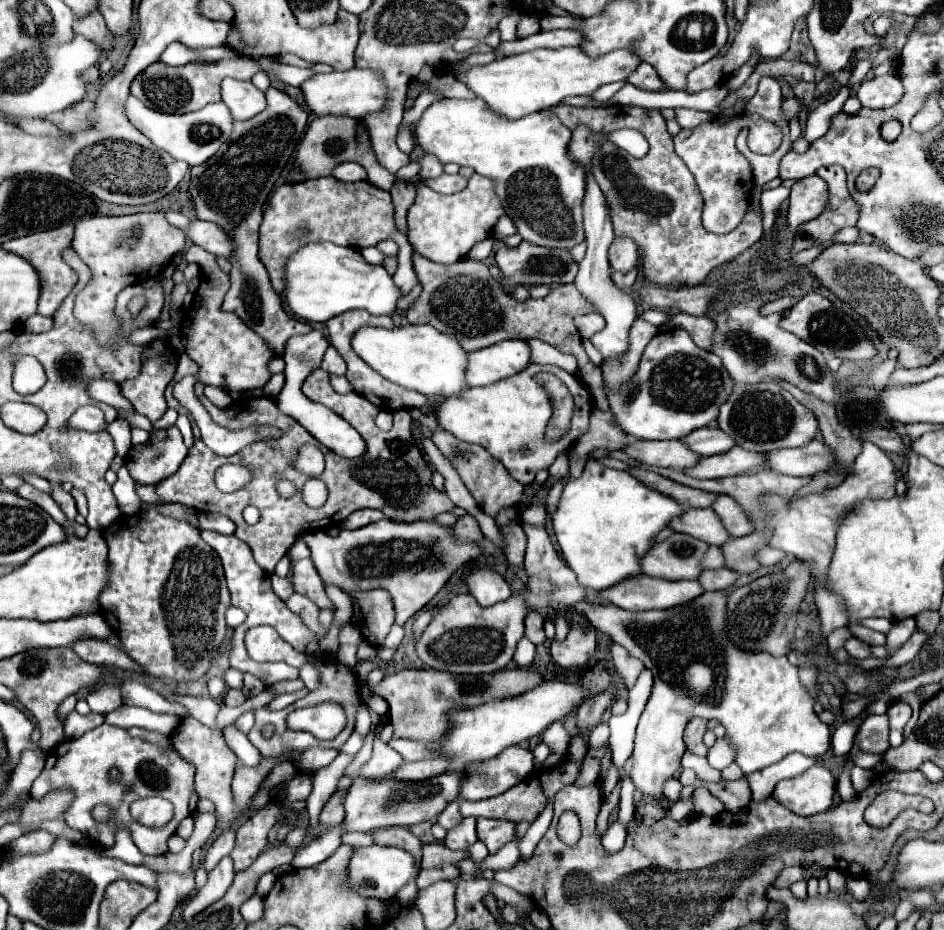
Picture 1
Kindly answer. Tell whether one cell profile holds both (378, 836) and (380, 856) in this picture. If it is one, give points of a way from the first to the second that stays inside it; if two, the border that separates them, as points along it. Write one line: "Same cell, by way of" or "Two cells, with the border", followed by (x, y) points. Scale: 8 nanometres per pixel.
Two cells, with the border (374, 844), (379, 844), (383, 846), (398, 846), (410, 850), (412, 852), (412, 855), (415, 855), (415, 858), (417, 858), (417, 860), (420, 862)

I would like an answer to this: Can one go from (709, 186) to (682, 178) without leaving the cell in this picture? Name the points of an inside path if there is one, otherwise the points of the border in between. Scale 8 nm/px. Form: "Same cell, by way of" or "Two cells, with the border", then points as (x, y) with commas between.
Two cells, with the border (674, 140), (676, 153), (688, 166), (702, 194), (703, 213), (701, 218), (703, 225)

